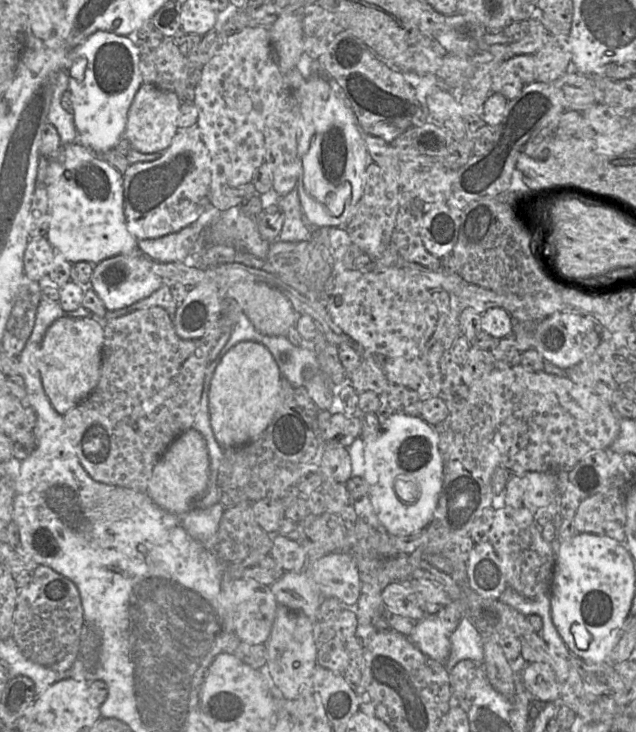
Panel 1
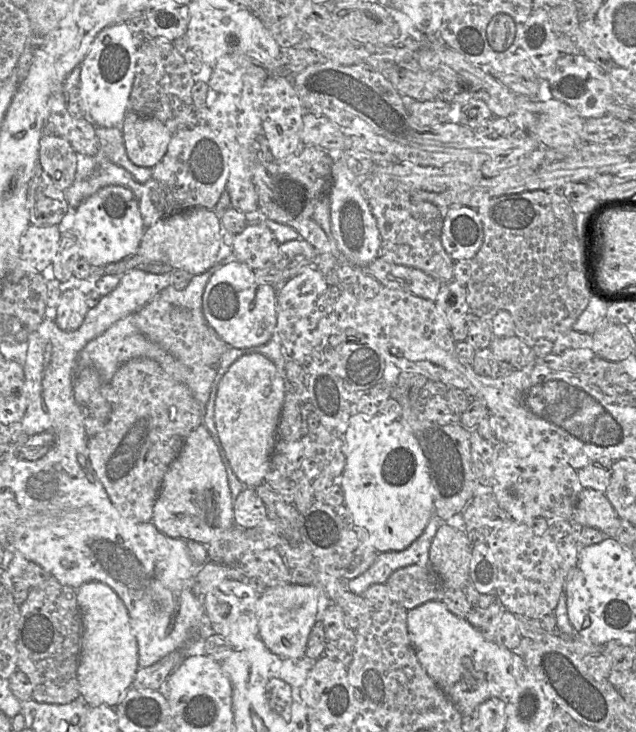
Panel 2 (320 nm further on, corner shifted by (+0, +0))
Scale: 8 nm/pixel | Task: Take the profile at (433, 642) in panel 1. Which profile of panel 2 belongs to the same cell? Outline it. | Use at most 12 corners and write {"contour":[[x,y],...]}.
{"contour":[[441,600],[407,610],[418,661],[461,714],[527,668]]}

